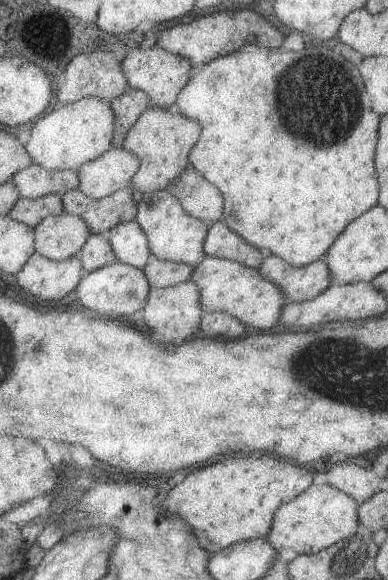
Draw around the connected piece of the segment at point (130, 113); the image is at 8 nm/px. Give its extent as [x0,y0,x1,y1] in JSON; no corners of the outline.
[110,88,152,148]

